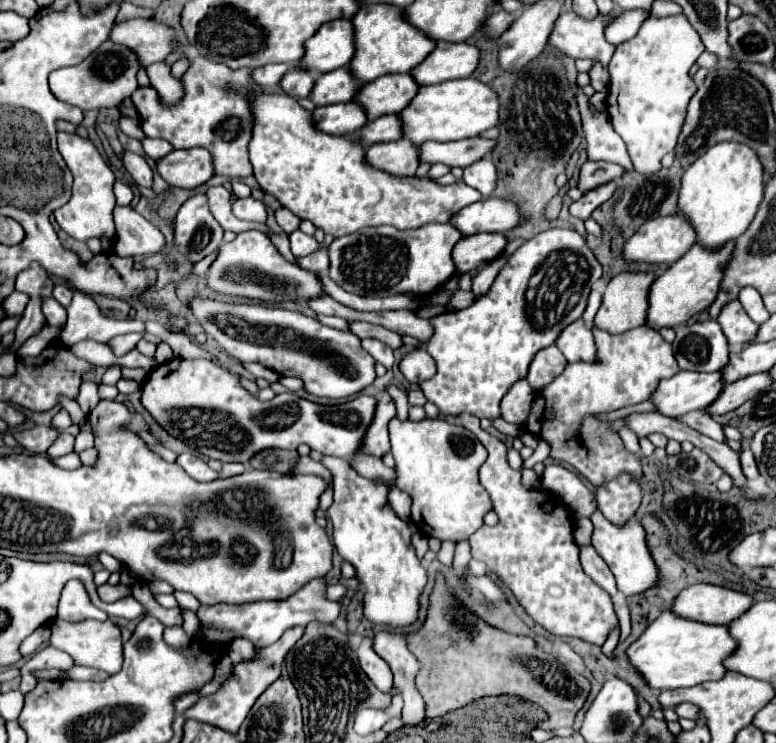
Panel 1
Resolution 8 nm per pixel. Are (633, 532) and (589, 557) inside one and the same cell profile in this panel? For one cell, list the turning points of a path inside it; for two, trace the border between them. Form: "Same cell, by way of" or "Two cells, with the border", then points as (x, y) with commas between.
Two cells, with the border (590, 545), (593, 545), (593, 548), (597, 550), (599, 556), (603, 558), (611, 569), (618, 591)

